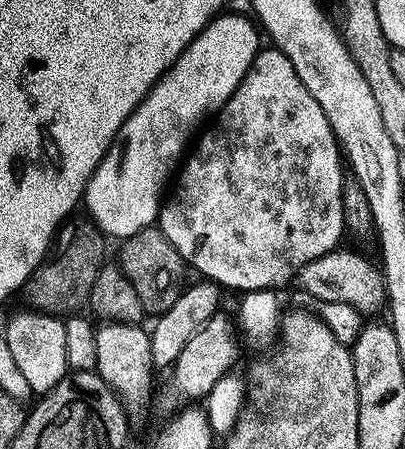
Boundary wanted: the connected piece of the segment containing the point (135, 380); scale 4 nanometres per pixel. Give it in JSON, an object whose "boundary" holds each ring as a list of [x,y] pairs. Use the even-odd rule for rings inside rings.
{"boundary":[[[105,322],[97,326],[95,348],[97,349],[95,373],[117,393],[126,415],[143,413],[153,398],[153,377],[155,377],[149,330],[144,325],[132,322]]]}

